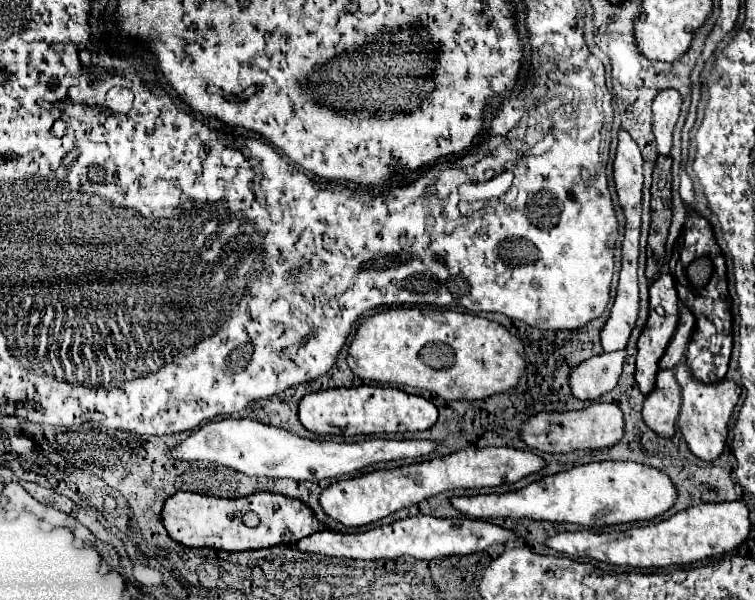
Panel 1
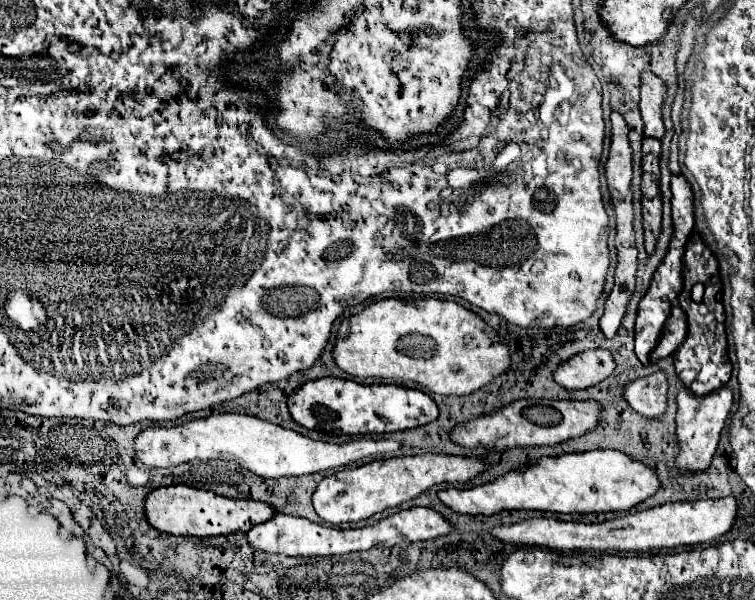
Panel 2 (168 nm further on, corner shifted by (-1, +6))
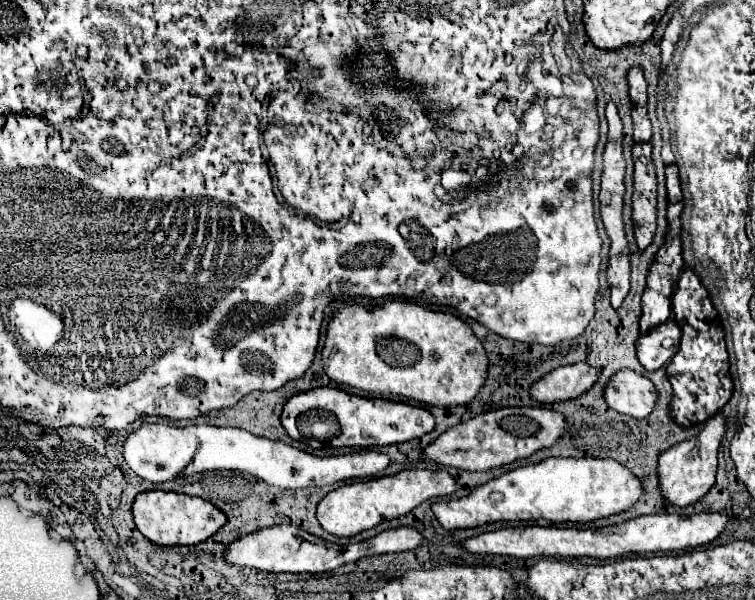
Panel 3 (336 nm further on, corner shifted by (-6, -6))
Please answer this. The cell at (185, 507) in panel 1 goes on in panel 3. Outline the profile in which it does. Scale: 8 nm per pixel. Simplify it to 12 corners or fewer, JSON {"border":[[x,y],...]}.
{"border":[[138,494],[138,530],[158,546],[204,542],[228,522],[198,496]]}

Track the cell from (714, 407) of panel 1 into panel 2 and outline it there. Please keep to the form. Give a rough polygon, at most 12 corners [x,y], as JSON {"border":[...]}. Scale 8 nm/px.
{"border":[[719,388],[677,396],[675,466],[703,472],[733,404]]}

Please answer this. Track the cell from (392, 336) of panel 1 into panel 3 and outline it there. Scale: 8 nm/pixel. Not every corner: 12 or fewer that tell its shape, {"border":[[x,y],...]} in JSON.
{"border":[[342,308],[322,364],[340,386],[464,406],[488,354],[450,312]]}

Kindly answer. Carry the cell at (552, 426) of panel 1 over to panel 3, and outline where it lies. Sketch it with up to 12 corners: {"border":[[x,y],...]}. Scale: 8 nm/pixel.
{"border":[[500,408],[424,450],[442,466],[486,472],[554,446],[566,418]]}

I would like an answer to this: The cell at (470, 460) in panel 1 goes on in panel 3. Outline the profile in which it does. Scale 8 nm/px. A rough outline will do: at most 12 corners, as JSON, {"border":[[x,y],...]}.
{"border":[[402,470],[328,492],[316,510],[356,536],[458,490],[446,470]]}

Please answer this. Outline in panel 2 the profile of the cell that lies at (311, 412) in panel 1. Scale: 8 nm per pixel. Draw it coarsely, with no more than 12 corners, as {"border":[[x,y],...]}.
{"border":[[319,378],[287,400],[307,430],[387,434],[433,422],[421,390]]}

